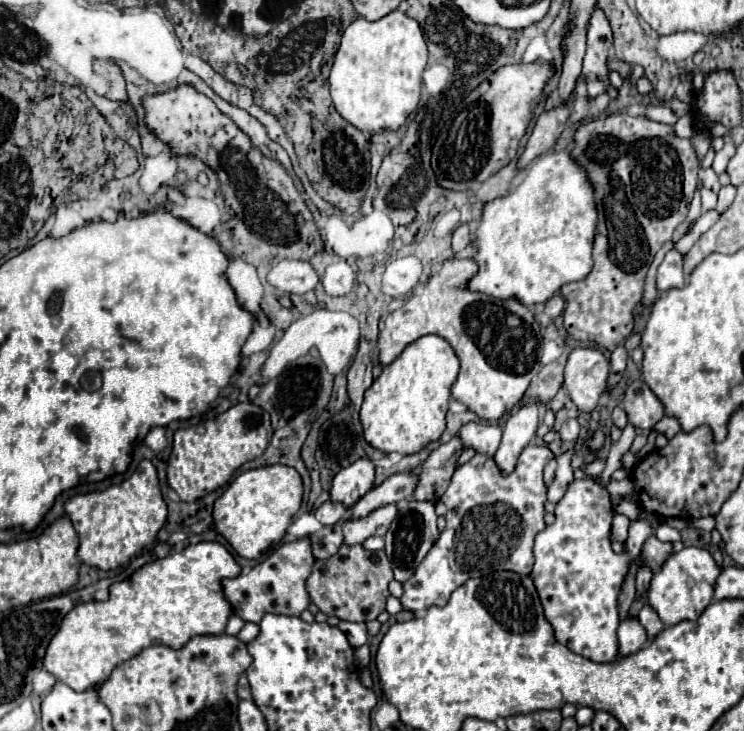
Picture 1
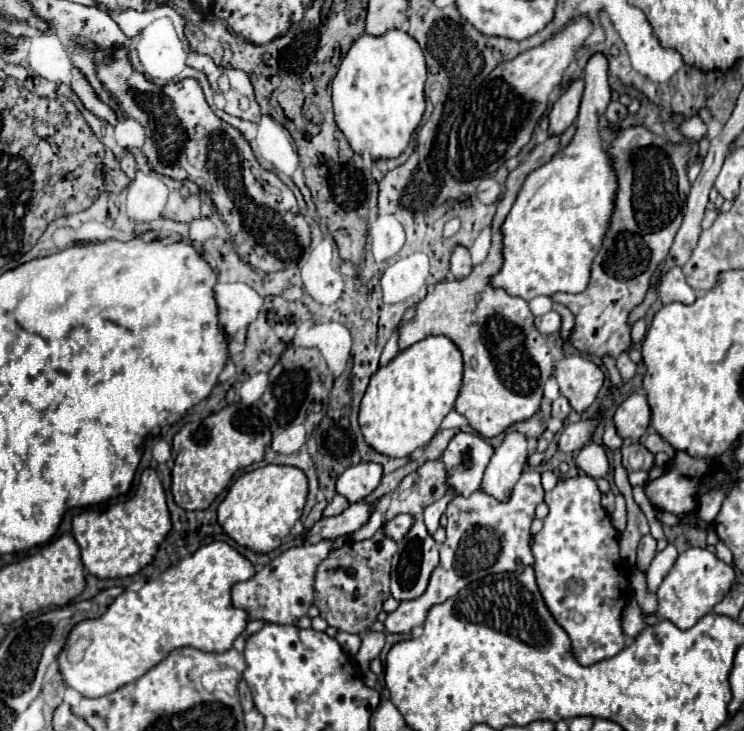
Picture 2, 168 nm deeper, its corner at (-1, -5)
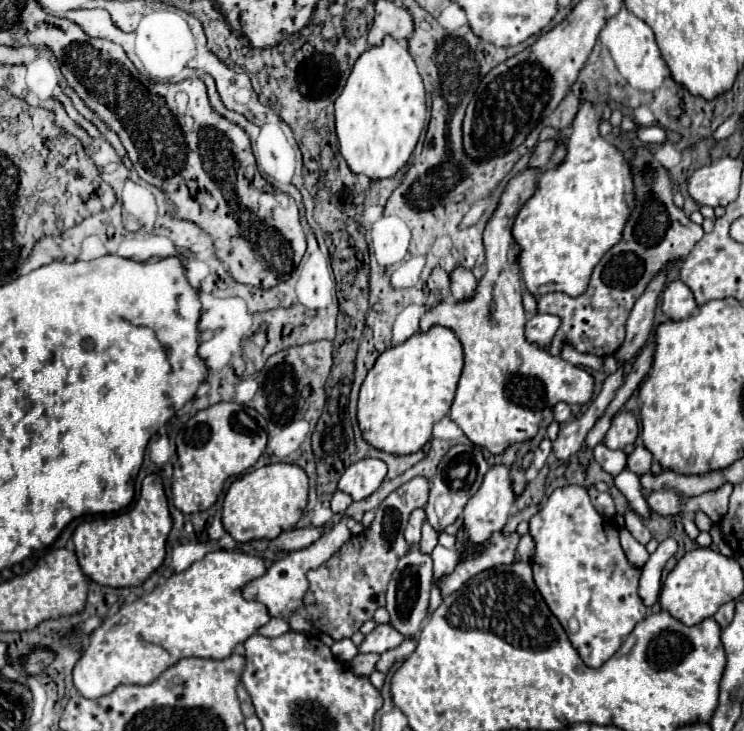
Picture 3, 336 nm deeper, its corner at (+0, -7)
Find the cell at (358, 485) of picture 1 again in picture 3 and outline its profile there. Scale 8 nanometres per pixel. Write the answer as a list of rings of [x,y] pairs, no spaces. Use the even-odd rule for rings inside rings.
[[[362,458],[346,468],[340,478],[338,488],[348,492],[354,500],[368,498],[374,490],[380,488],[386,476],[386,464],[378,458]]]

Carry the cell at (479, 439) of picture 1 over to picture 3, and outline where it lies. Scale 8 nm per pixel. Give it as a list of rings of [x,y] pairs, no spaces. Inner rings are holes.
[[[458,444],[458,446],[448,450],[448,454],[438,464],[438,476],[434,476],[432,482],[430,482],[430,500],[426,504],[428,522],[438,534],[444,532],[446,526],[454,524],[454,520],[458,516],[462,516],[466,502],[478,492],[486,472],[488,472],[488,464],[486,464],[482,450],[478,446]]]

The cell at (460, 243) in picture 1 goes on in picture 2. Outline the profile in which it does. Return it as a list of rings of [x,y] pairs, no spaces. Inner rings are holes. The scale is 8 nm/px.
[[[455,246],[453,254],[451,254],[451,272],[455,278],[465,278],[469,276],[473,264],[469,258],[469,250],[465,246]]]

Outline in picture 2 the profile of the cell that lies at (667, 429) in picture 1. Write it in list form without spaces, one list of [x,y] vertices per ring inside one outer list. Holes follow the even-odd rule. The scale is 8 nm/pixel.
[[[649,432],[647,440],[645,440],[645,446],[647,446],[653,454],[657,454],[657,452],[667,452],[669,456],[673,456],[673,452],[675,452],[675,450],[667,444],[667,440],[663,440],[663,436],[657,434],[657,432]]]

